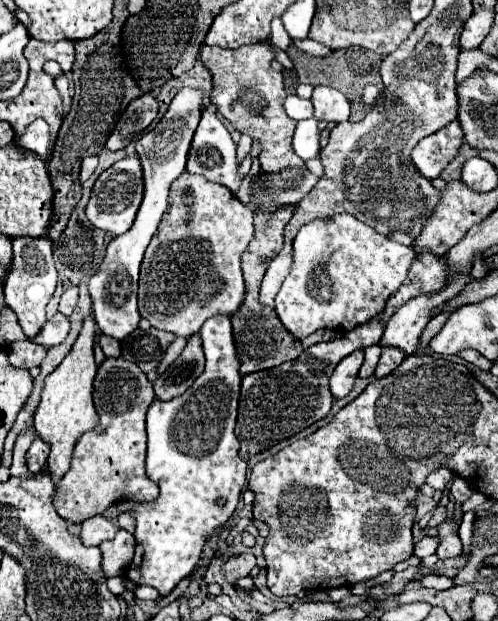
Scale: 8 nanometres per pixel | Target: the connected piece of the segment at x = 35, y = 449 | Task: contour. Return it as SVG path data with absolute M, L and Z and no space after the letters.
M34 434L34 440L26 452L26 466L32 474L38 474L44 466L46 466L46 460L48 460L48 452L50 452L50 444L40 440L38 434Z

